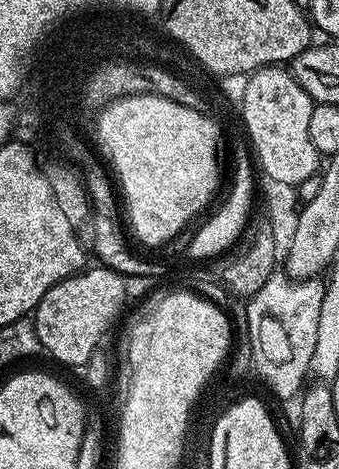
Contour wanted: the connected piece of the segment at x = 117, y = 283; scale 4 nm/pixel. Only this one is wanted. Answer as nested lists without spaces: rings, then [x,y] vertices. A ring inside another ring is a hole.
[[[101,265],[94,267],[55,284],[36,305],[32,317],[41,348],[72,367],[85,366],[126,301],[123,274]]]

